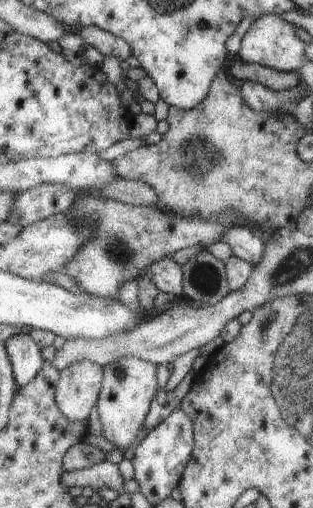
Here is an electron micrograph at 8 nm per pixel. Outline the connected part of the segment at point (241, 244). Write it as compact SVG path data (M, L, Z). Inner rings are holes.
M230 226L221 237L223 242L231 245L234 256L255 265L261 262L264 255L264 239L248 226Z

